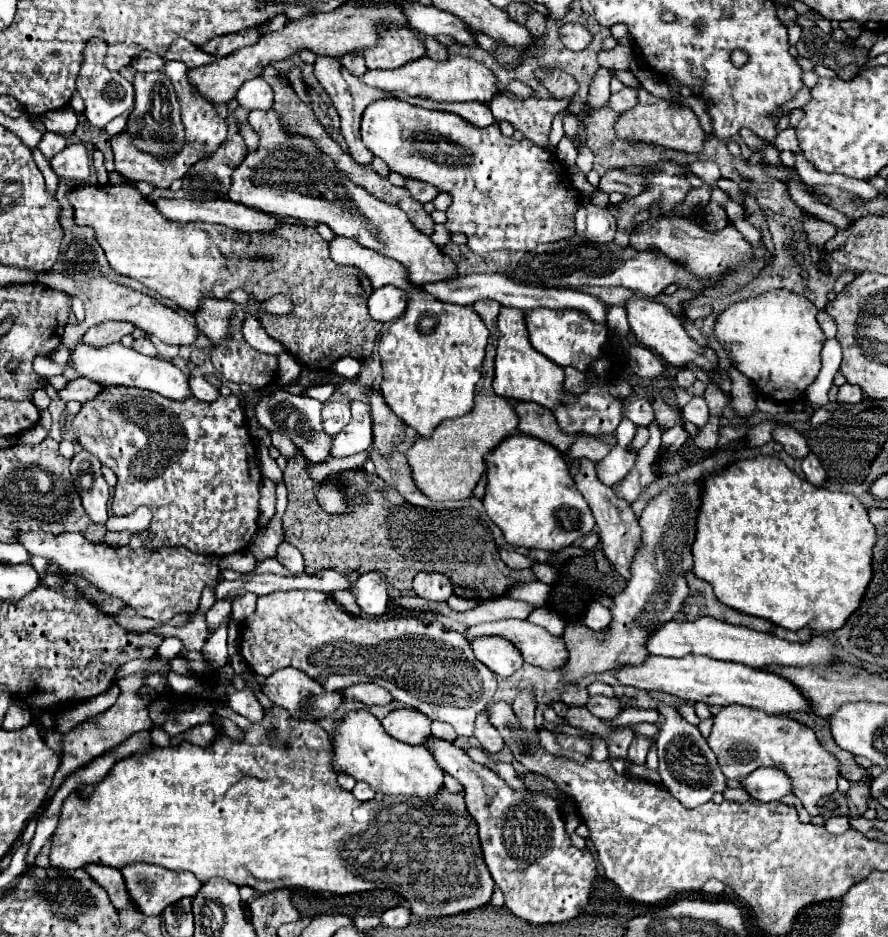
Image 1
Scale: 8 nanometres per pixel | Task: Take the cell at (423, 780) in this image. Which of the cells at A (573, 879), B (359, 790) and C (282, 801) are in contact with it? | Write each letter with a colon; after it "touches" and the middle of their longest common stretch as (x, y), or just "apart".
A: touches (433, 757)
B: touches (368, 784)
C: touches (416, 798)

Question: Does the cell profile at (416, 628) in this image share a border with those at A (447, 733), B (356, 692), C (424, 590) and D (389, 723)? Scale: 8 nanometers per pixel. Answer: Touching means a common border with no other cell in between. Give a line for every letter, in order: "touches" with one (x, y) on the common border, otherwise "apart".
A: touches (448, 723)
B: touches (372, 682)
C: apart
D: touches (419, 711)

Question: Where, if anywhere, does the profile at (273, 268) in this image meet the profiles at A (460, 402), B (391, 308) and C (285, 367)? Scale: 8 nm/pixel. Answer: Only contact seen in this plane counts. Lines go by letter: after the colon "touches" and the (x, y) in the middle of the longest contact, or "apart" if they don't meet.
A: touches (342, 264)
B: touches (368, 309)
C: touches (294, 358)

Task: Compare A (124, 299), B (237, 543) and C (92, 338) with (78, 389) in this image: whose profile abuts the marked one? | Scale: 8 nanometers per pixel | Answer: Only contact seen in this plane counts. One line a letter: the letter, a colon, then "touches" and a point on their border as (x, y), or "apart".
A: apart
B: touches (92, 397)
C: apart

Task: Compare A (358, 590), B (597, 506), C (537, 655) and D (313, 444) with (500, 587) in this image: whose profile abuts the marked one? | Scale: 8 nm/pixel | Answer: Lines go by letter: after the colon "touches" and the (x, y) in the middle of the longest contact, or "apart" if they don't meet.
A: touches (378, 572)
B: apart
C: apart
D: touches (304, 455)

